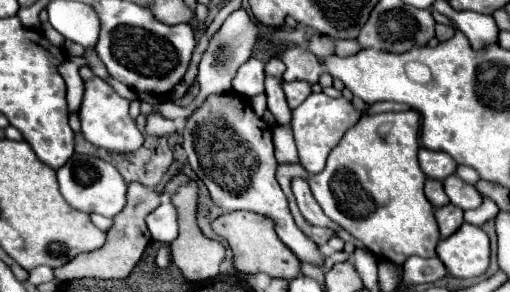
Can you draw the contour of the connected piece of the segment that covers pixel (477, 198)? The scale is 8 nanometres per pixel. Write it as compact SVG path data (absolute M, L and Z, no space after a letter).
M452 174L452 176L448 176L448 178L444 180L444 190L446 190L450 202L456 204L456 206L460 206L462 210L478 208L478 206L482 204L482 196L480 196L480 192L476 190L476 186L464 182L464 180L458 178L456 174Z

